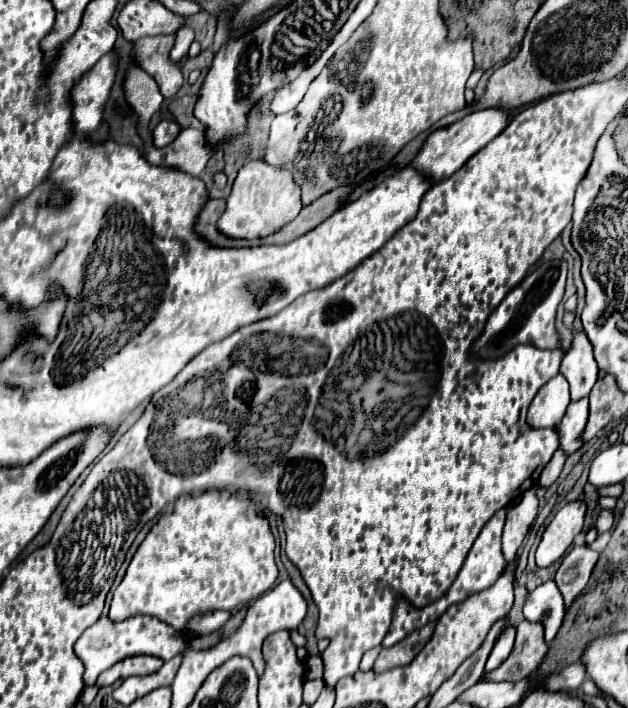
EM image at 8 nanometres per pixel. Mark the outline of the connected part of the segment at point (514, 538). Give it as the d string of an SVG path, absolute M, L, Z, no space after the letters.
M534 484L526 493L522 495L522 499L508 509L506 515L506 525L504 525L504 535L502 535L502 553L506 561L512 561L516 557L518 547L522 545L532 521L536 519L538 513L538 499L536 499L536 491L539 484Z

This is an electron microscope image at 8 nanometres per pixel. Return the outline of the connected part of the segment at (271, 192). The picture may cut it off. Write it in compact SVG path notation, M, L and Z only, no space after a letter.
M248 161L236 175L232 191L226 199L226 209L218 219L218 231L230 239L256 239L266 237L294 221L302 209L298 185L292 181L290 171L270 165L266 161Z

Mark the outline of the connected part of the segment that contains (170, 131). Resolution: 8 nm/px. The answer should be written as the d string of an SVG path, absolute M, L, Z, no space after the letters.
M160 121L156 125L156 129L152 131L152 139L154 139L154 147L166 147L168 143L172 143L180 133L180 125L174 121Z

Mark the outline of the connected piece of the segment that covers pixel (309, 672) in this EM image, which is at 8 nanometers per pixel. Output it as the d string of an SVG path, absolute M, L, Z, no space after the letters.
M318 655L306 661L306 679L322 679L322 659Z

